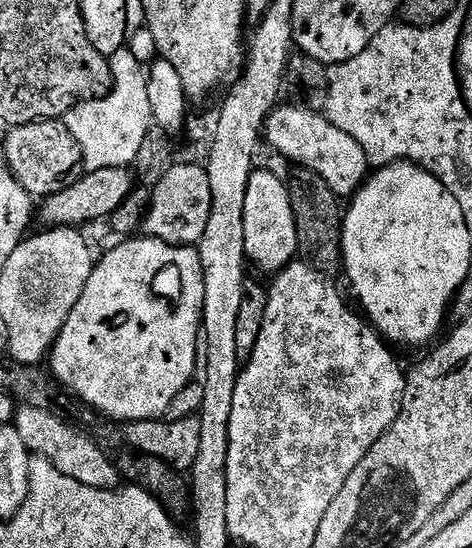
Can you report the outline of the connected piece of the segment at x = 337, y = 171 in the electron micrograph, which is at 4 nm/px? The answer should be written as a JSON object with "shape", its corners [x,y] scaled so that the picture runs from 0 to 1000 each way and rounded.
{"shape":[[[625,186],[608,188],[578,197],[568,210],[568,224],[559,228],[555,243],[564,263],[589,283],[621,292],[621,301],[674,318],[686,327],[691,339],[708,347],[712,358],[752,358],[784,319],[784,294],[775,274],[767,274],[767,266],[758,266],[758,259],[750,259],[742,245],[716,237],[716,230],[708,230],[693,210],[659,204],[655,197],[640,197]]]}

